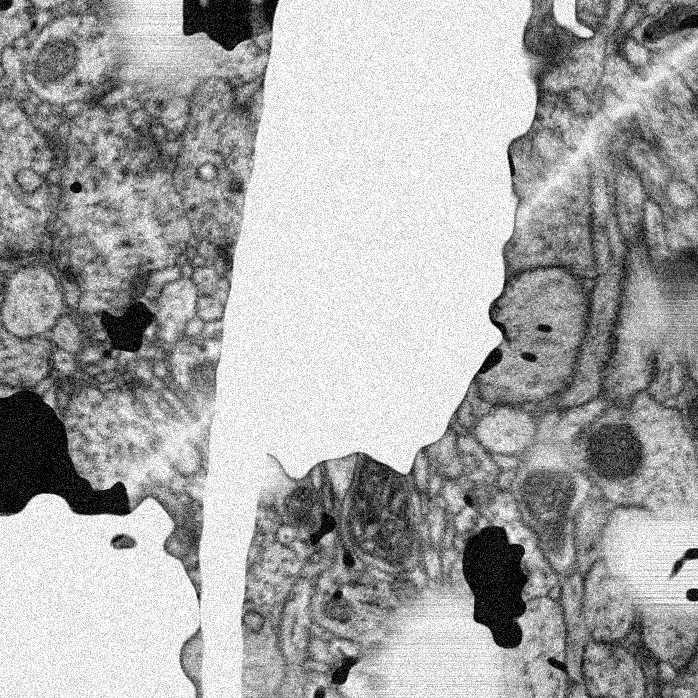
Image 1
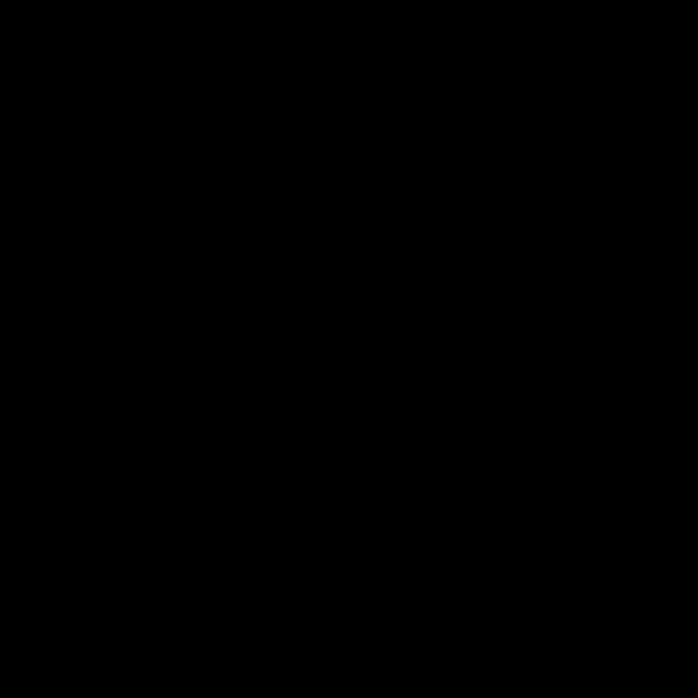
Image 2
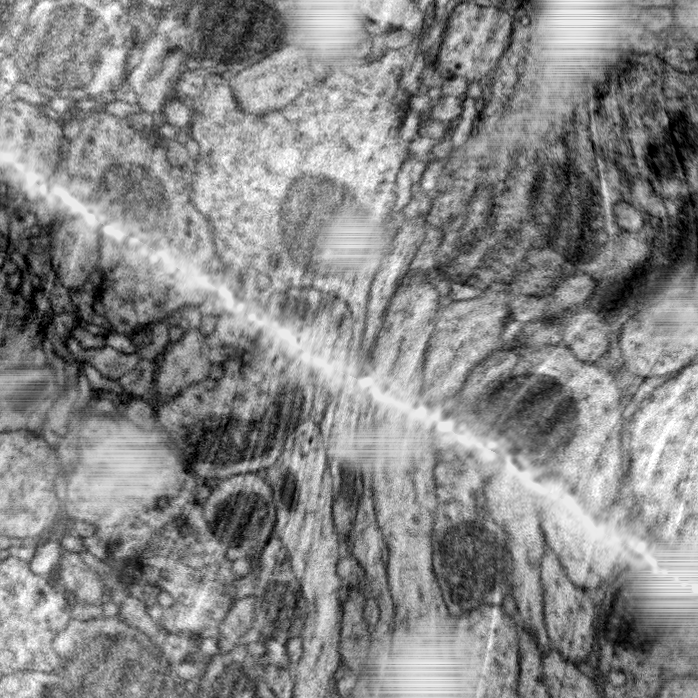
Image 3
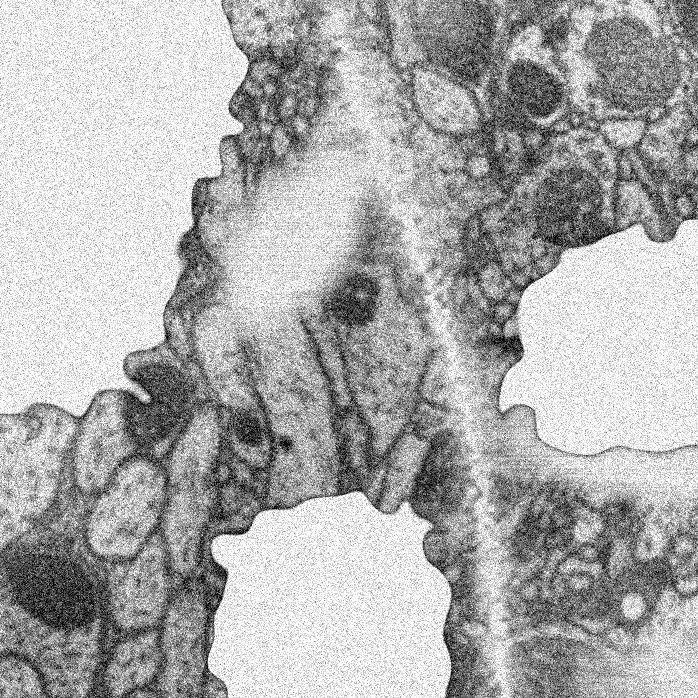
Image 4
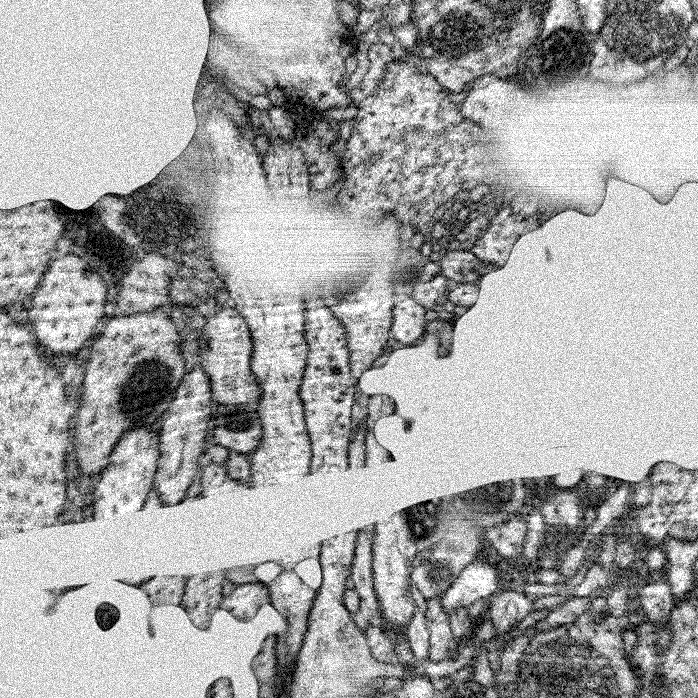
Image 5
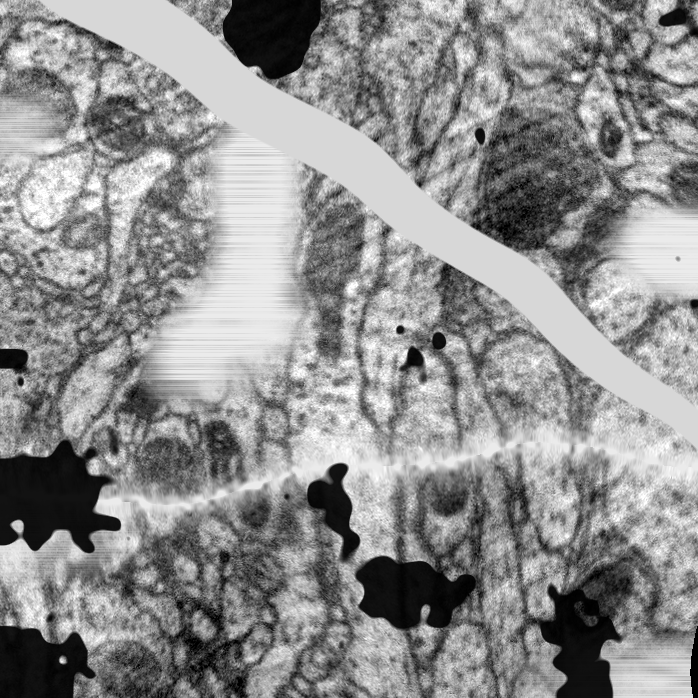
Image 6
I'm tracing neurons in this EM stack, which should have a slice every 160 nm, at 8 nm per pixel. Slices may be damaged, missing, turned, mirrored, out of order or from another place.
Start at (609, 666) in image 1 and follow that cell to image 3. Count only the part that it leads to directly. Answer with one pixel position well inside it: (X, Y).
(572, 693)

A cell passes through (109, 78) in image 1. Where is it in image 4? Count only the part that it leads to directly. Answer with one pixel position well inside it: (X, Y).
(611, 47)

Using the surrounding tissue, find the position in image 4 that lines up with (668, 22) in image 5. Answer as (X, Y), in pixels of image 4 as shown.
(661, 78)

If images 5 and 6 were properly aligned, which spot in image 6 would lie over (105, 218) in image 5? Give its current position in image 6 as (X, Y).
(590, 223)

